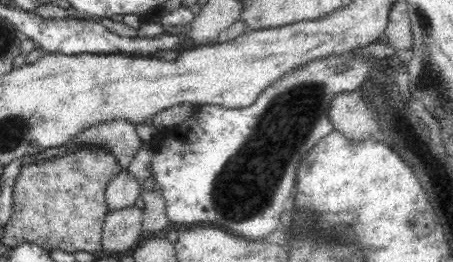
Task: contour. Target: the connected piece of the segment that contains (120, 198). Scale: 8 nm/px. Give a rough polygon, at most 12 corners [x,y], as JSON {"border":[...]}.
{"border":[[120,169],[108,183],[110,210],[134,207],[144,182]]}

